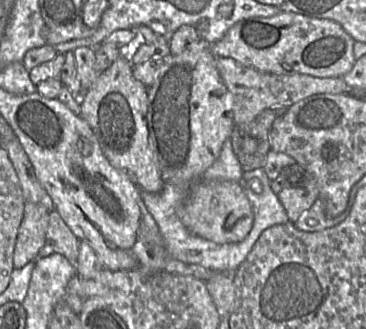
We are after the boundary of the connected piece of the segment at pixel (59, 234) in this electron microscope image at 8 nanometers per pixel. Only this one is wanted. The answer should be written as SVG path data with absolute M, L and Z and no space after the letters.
M51 211L46 233L46 242L35 260L58 253L65 256L76 268L81 241L73 234L58 212Z

